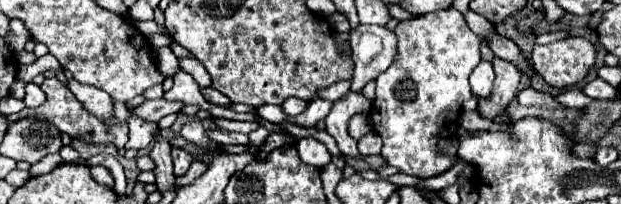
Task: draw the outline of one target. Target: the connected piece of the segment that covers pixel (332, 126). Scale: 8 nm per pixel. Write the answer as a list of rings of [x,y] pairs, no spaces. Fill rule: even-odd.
[[[348,91],[342,99],[332,103],[332,109],[324,121],[326,121],[326,131],[336,139],[342,155],[352,155],[352,157],[360,155],[356,141],[348,135],[348,121],[356,113],[366,113],[370,107],[372,107],[372,101],[364,97],[362,91],[358,93]]]

